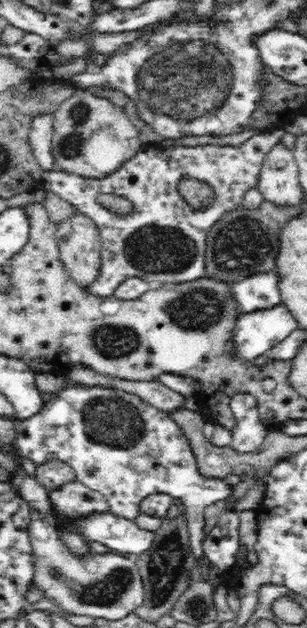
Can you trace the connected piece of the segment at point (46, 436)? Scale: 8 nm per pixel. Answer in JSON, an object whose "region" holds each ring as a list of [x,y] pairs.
{"region":[[[71,382],[69,390],[47,402],[41,414],[29,420],[17,421],[16,433],[19,460],[31,460],[37,467],[51,460],[70,465],[76,473],[76,480],[103,494],[108,500],[110,512],[121,518],[133,521],[140,512],[141,500],[146,496],[163,492],[173,497],[182,510],[180,519],[185,521],[191,552],[195,557],[193,568],[187,572],[187,589],[192,584],[205,581],[206,556],[202,545],[207,536],[206,508],[219,499],[227,499],[229,487],[223,479],[201,474],[191,441],[167,413],[120,389],[91,388]]]}

